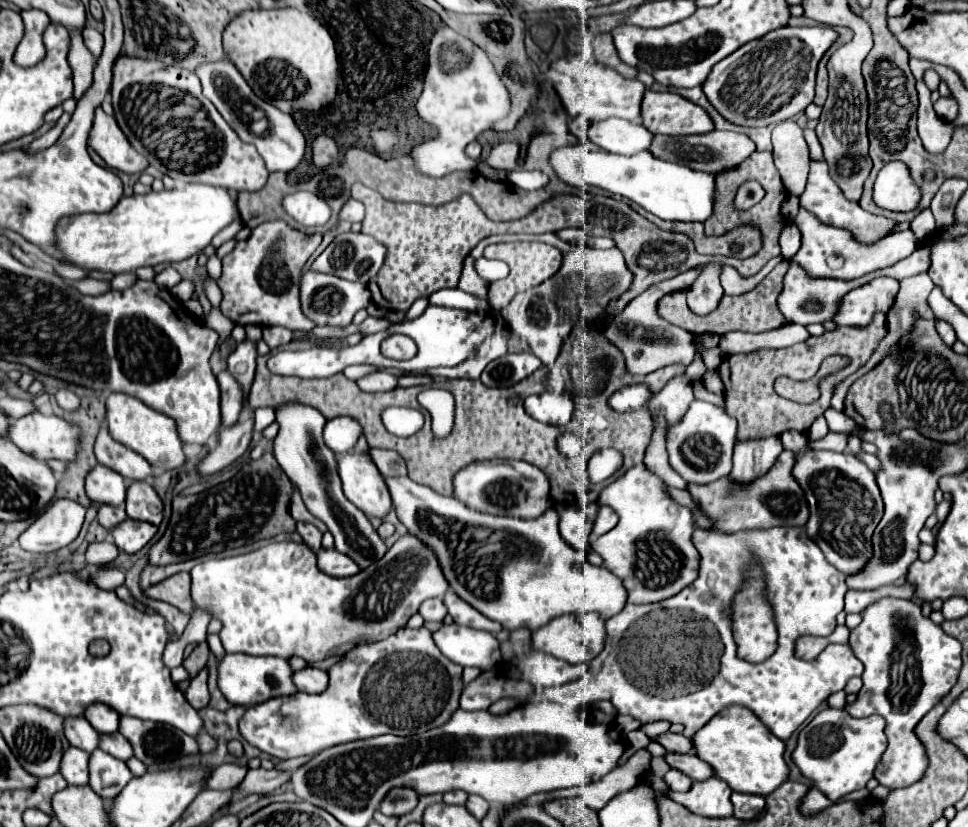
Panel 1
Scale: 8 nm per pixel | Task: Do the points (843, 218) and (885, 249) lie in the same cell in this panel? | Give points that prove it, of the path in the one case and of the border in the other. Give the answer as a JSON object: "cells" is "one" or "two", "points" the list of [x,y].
{"cells":"two","points":[[801,207],[816,216],[825,225],[848,230],[859,243],[865,245],[875,244],[886,238],[886,236],[893,234]]}

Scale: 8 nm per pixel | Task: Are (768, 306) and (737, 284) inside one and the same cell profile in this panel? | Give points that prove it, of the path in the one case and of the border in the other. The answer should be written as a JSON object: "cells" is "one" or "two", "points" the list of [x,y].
{"cells":"two","points":[[725,295],[733,296],[748,293],[750,292],[750,290],[756,288],[756,286],[758,286],[758,284],[764,278]]}

